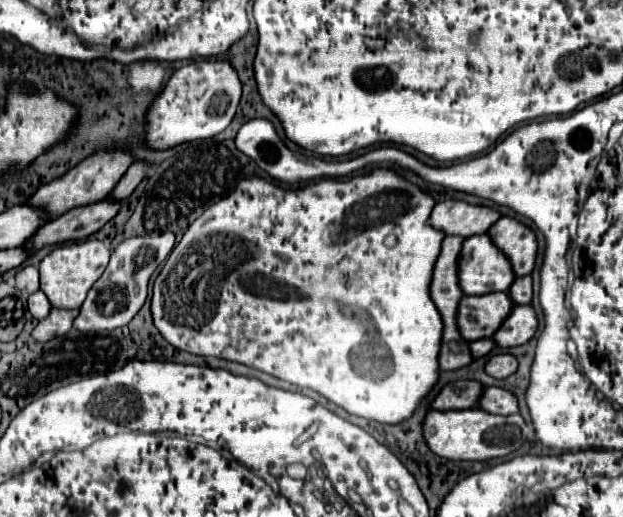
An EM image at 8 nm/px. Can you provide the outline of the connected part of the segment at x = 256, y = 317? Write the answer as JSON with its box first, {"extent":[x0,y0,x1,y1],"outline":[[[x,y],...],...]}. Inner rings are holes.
{"extent":[151,169,443,423],"outline":[[[375,169],[371,171],[367,177],[365,175],[357,175],[357,177],[351,177],[349,181],[333,181],[333,179],[323,179],[323,181],[317,181],[317,183],[309,183],[305,187],[295,187],[295,189],[285,189],[285,187],[277,187],[265,179],[259,179],[259,177],[247,177],[243,179],[237,189],[227,195],[225,199],[221,199],[217,205],[211,205],[211,209],[207,209],[183,235],[183,239],[175,245],[175,249],[171,251],[169,259],[165,261],[161,273],[157,275],[155,279],[155,285],[153,285],[153,301],[151,301],[151,313],[155,317],[155,327],[159,329],[159,333],[171,343],[175,345],[177,349],[183,349],[183,351],[189,351],[189,353],[197,353],[197,355],[205,355],[205,357],[221,357],[221,359],[227,359],[227,361],[237,361],[237,363],[243,363],[243,365],[249,365],[253,369],[259,369],[263,373],[269,373],[277,379],[283,379],[283,383],[287,382],[287,385],[291,385],[293,389],[287,389],[287,391],[293,391],[293,393],[301,393],[301,395],[307,395],[311,399],[315,399],[319,405],[323,405],[325,409],[333,411],[335,415],[339,415],[341,419],[347,421],[347,415],[357,415],[357,417],[365,417],[365,419],[373,419],[373,421],[379,421],[379,423],[399,423],[407,417],[411,417],[411,413],[415,411],[417,403],[431,391],[431,387],[437,383],[437,377],[439,377],[439,365],[437,365],[437,355],[439,355],[439,343],[441,343],[441,329],[443,329],[443,323],[441,323],[441,315],[437,311],[437,307],[433,305],[431,297],[429,297],[429,267],[427,263],[431,265],[433,269],[433,263],[435,263],[435,257],[439,253],[439,245],[441,245],[441,239],[443,239],[443,233],[433,229],[431,225],[427,225],[427,217],[433,209],[435,201],[433,197],[429,197],[427,193],[423,193],[417,185],[401,179],[397,173],[389,171],[389,169]],[[389,233],[393,233],[397,237],[397,241],[383,241]]]}

